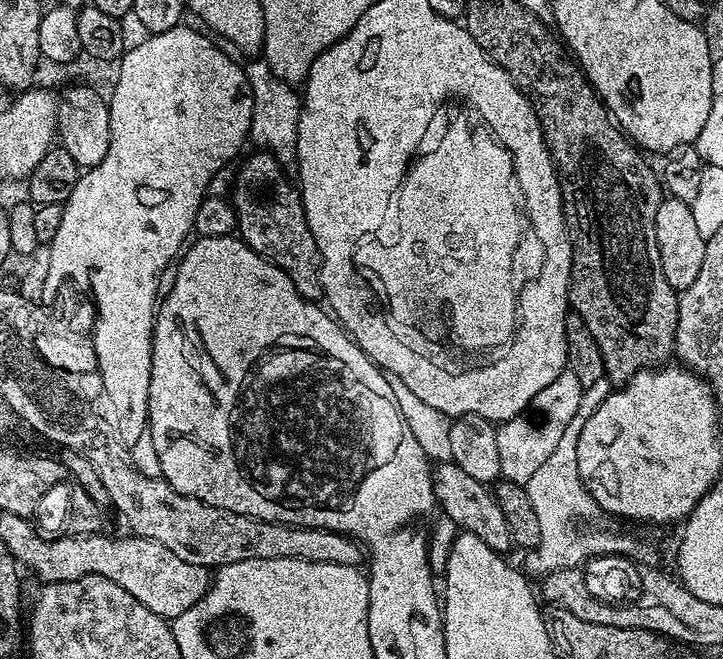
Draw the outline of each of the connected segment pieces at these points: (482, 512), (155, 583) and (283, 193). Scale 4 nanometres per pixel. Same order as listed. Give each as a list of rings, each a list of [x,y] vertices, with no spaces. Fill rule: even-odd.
[[[453,462],[437,463],[434,468],[432,491],[439,511],[452,518],[457,529],[474,534],[474,538],[482,538],[482,542],[486,542],[486,546],[490,546],[490,550],[494,552],[508,554],[508,551],[514,548],[510,526],[487,483],[470,477]]]
[[[62,534],[62,546],[58,548],[60,560],[56,560],[56,548],[46,548],[42,544],[12,544],[10,550],[17,561],[25,565],[28,563],[41,576],[44,584],[77,580],[83,576],[110,578],[118,582],[126,594],[134,594],[134,598],[138,598],[146,610],[154,610],[154,614],[169,622],[176,620],[178,614],[186,614],[186,610],[190,610],[190,606],[194,606],[194,602],[206,594],[210,583],[209,569],[185,562],[174,554],[174,550],[170,550],[170,546],[162,546],[162,542],[147,540],[144,536],[127,534],[121,540],[111,540],[106,535]]]
[[[263,150],[253,151],[253,156],[236,172],[236,185],[232,188],[230,203],[236,212],[239,239],[276,264],[294,282],[304,300],[319,301],[324,294],[320,281],[320,251],[314,234],[306,222],[300,189],[288,181],[285,165]]]

